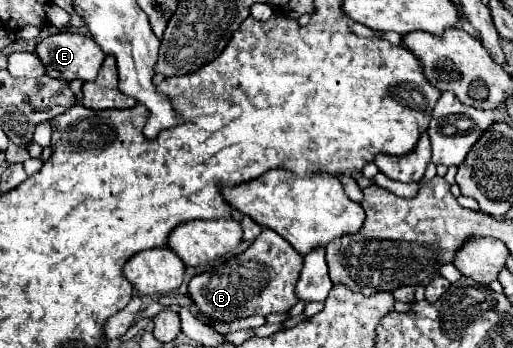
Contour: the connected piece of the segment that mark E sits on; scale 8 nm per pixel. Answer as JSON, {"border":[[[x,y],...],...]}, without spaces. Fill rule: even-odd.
{"border":[[[69,31],[41,39],[35,55],[43,61],[45,75],[61,81],[91,81],[105,59],[105,53],[91,37]]]}

